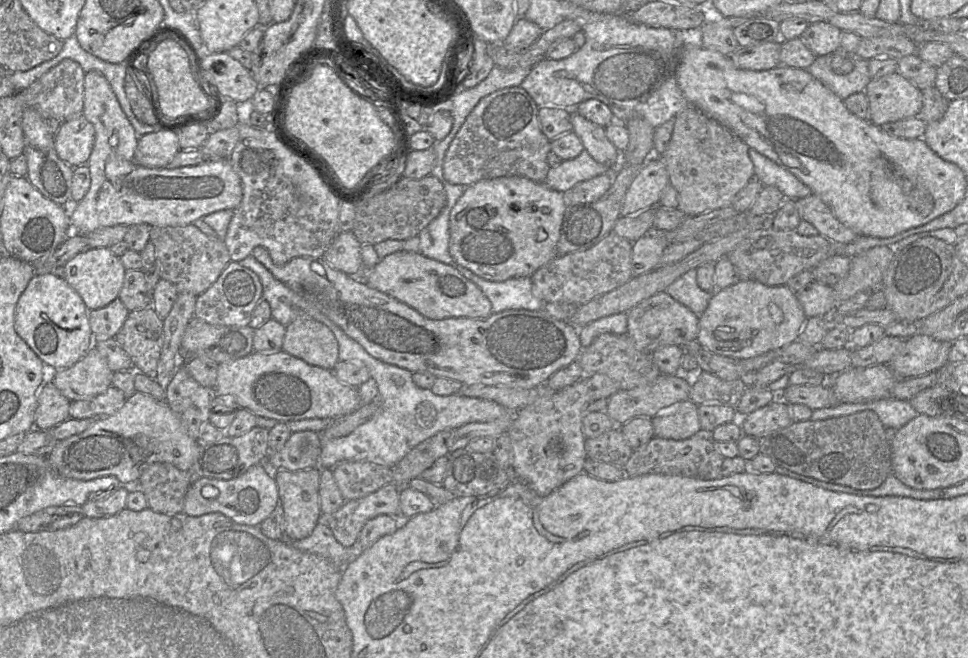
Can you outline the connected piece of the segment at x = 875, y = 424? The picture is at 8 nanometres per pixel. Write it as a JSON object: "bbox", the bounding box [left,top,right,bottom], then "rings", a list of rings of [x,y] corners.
{"bbox":[758,410,892,490],"rings":[[[869,410],[825,420],[793,422],[781,430],[761,436],[758,442],[760,453],[768,456],[776,466],[823,482],[857,490],[875,489],[892,473],[891,447],[886,439],[885,427],[878,416]]]}

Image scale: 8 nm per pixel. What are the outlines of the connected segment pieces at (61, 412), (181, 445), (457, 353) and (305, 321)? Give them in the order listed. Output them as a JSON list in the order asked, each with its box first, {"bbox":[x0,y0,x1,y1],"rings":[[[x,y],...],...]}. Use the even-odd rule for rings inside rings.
[{"bbox":[34,381,70,431],"rings":[[[47,381],[38,393],[38,406],[35,412],[34,426],[47,431],[64,422],[69,416],[70,400],[52,383]]]},{"bbox":[47,391,198,486],"rings":[[[135,391],[114,414],[98,418],[80,434],[57,441],[47,458],[56,472],[66,478],[93,480],[114,476],[122,485],[132,486],[142,471],[156,462],[190,471],[197,457],[198,446],[198,440],[187,434],[165,400],[156,400]]]},{"bbox":[251,247,582,389],"rings":[[[255,247],[251,255],[278,281],[302,297],[307,308],[328,317],[372,357],[411,373],[428,372],[436,378],[450,378],[463,385],[483,384],[530,389],[545,382],[559,369],[577,360],[582,345],[579,328],[569,321],[555,319],[542,310],[508,309],[486,318],[453,317],[429,319],[397,299],[359,283],[353,277],[332,268],[323,258],[296,257],[284,265],[275,265],[269,252]]]},{"bbox":[282,317,339,371],"rings":[[[299,317],[286,326],[282,351],[331,371],[339,361],[335,336],[327,326],[310,317]]]}]

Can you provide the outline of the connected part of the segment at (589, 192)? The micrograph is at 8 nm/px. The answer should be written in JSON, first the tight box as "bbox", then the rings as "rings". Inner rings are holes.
{"bbox":[563,169,615,207],"rings":[[[615,169],[574,185],[563,192],[567,207],[582,203],[592,203],[600,199],[611,187],[615,177]]]}

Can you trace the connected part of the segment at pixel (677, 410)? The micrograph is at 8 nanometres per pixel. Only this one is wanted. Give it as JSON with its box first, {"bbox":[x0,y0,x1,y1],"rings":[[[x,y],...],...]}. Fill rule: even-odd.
{"bbox":[651,400,702,440],"rings":[[[691,400],[668,406],[651,418],[654,436],[664,439],[684,440],[702,433],[698,406]]]}

